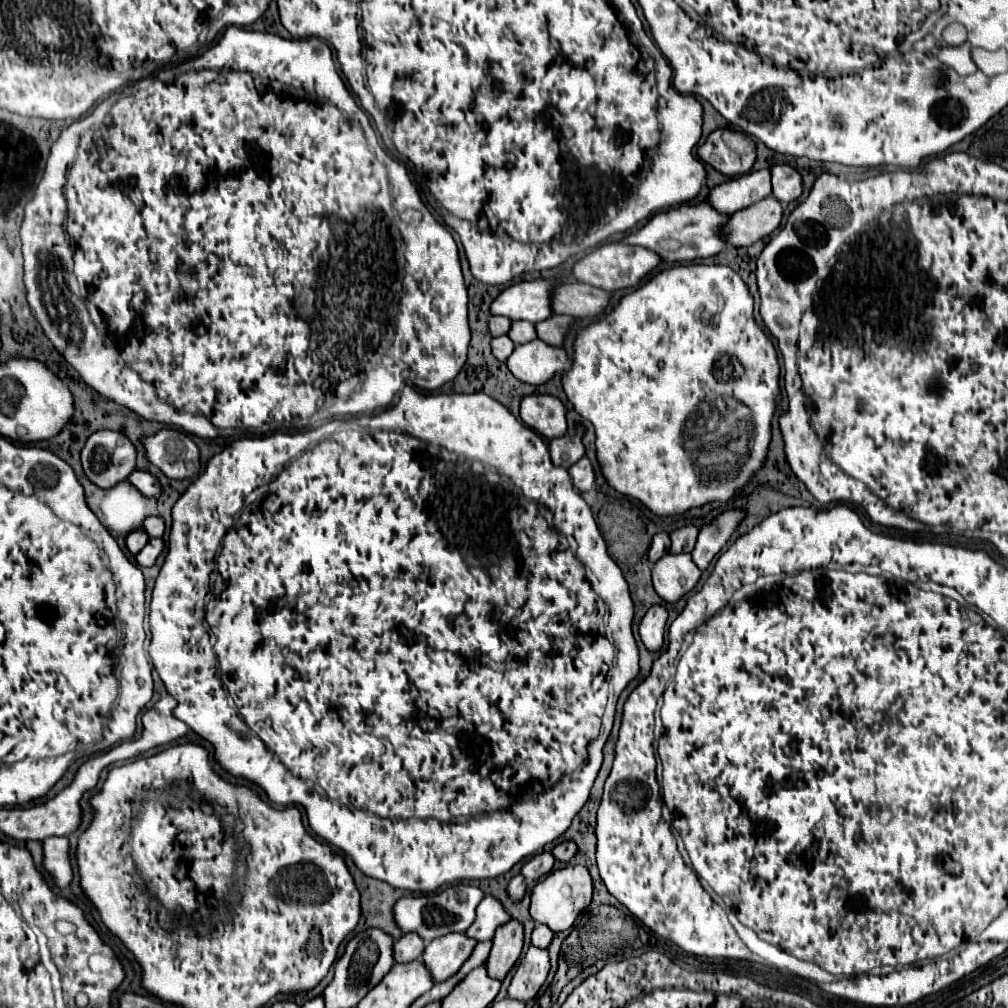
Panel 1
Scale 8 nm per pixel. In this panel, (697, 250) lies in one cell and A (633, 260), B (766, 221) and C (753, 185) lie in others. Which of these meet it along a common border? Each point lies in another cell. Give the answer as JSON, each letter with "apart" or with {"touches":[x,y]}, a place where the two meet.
{"A":{"touches":[643,246]},"B":{"touches":[725,231]},"C":{"touches":[716,208]}}

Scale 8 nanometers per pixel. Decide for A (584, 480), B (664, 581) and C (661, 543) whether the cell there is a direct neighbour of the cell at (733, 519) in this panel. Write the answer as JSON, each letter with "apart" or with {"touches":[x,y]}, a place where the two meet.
{"A":"apart","B":{"touches":[694,562]},"C":"apart"}

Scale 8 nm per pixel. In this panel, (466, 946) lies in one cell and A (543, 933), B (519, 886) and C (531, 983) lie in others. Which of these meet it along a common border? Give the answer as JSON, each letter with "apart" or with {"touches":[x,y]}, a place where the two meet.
{"A":"apart","B":"apart","C":"apart"}

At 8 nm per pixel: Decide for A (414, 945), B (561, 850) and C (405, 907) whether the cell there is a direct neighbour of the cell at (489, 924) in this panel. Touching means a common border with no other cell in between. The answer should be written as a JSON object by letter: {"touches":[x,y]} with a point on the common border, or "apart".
{"A":"apart","B":"apart","C":{"touches":[475,913]}}

